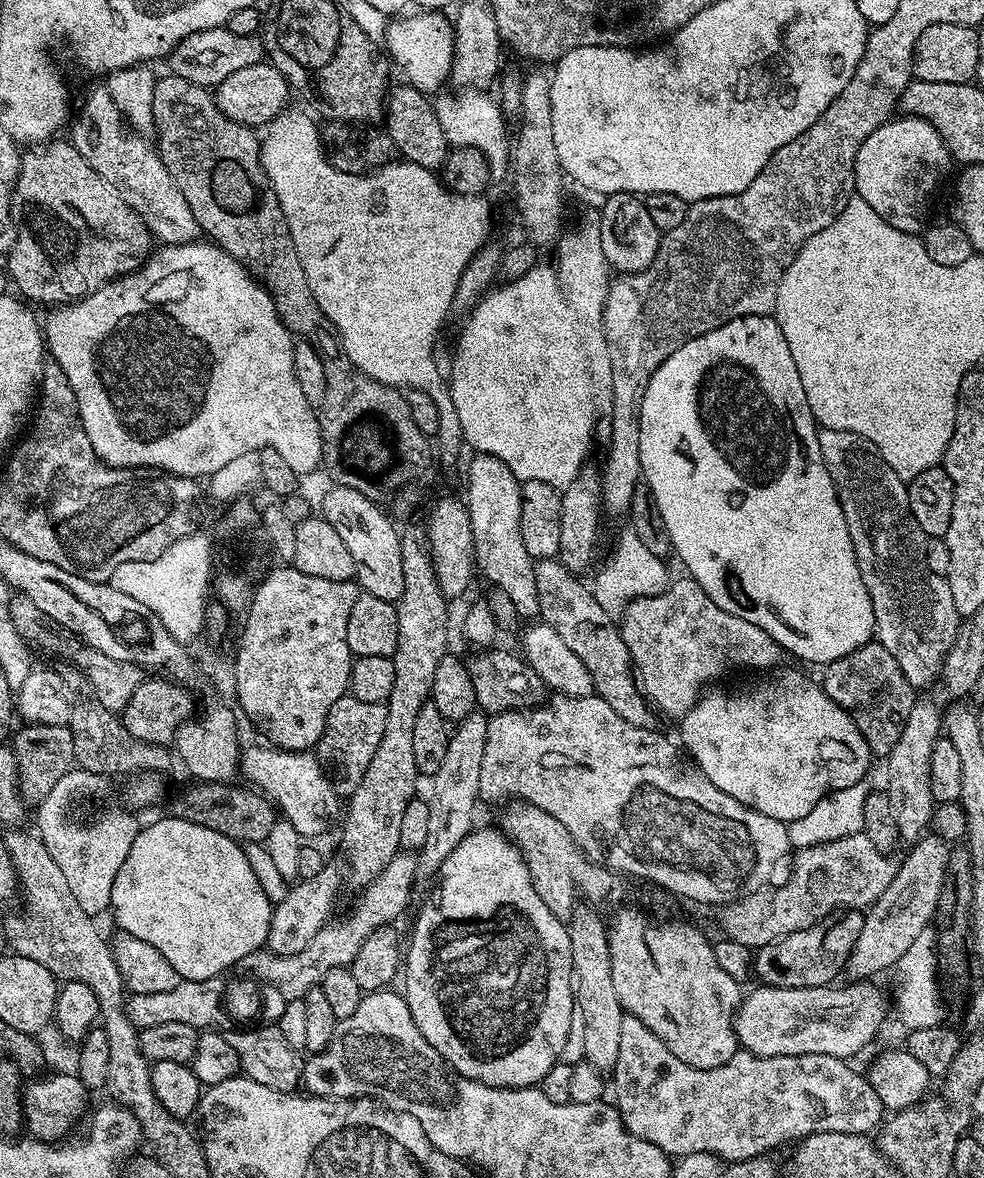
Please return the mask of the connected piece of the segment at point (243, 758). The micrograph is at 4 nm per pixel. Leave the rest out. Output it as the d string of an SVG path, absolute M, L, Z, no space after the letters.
M275 746L267 747L245 747L240 753L239 775L241 777L245 776L249 780L245 780L249 785L255 786L272 801L273 805L282 813L283 819L290 821L294 826L294 830L298 830L301 838L316 838L312 836L322 835L331 826L332 819L336 816L336 811L338 811L338 816L342 808L341 797L336 795L336 791L324 765L320 763L319 759L311 751L286 752L284 749Z

